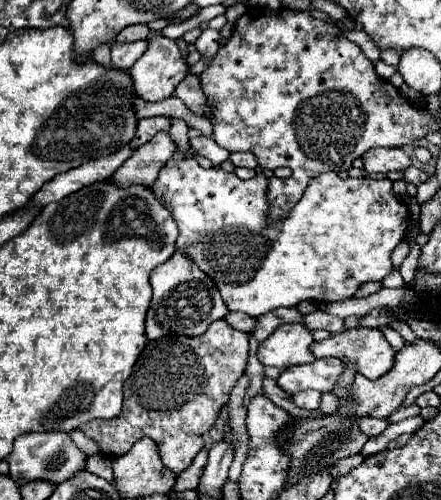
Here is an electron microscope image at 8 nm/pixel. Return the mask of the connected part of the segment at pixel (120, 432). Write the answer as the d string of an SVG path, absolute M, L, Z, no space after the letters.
M215 320L203 336L187 338L187 336L163 336L159 340L147 342L145 350L141 352L137 364L133 366L131 376L125 380L125 400L123 410L117 418L111 420L91 420L81 424L81 430L95 440L101 454L105 456L121 456L125 454L139 438L151 438L161 452L163 464L175 472L181 474L187 470L197 456L197 452L203 448L201 434L207 432L215 418L219 416L219 410L223 404L229 402L229 394L237 380L243 376L247 366L247 354L249 354L249 334L233 330L225 320Z

